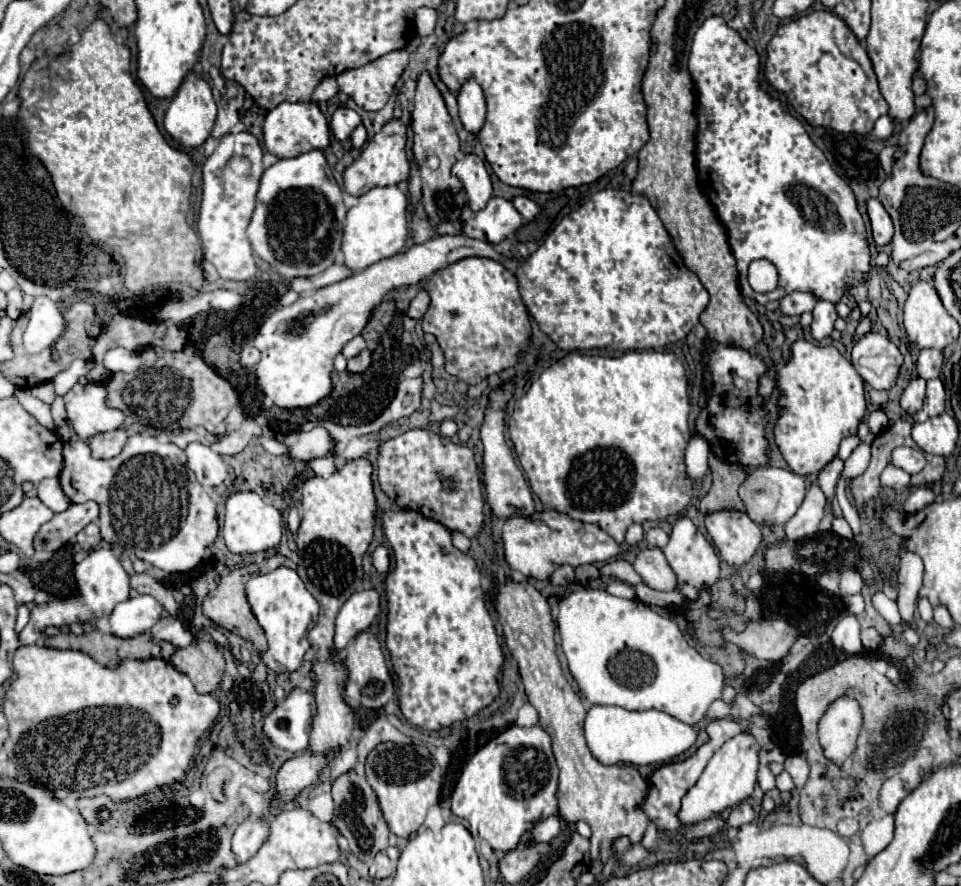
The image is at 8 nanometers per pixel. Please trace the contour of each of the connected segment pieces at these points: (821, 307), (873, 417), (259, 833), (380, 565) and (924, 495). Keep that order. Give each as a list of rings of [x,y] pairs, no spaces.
[[[820,300],[816,304],[816,308],[812,310],[812,326],[810,326],[810,332],[816,340],[822,340],[826,336],[832,334],[834,330],[834,322],[836,322],[836,310],[834,310],[834,304],[832,302],[826,302],[826,300]]]
[[[874,410],[868,416],[868,428],[875,436],[878,436],[889,428],[889,419],[882,410]]]
[[[264,818],[258,820],[246,820],[242,822],[232,838],[232,852],[236,856],[238,862],[246,862],[250,860],[258,848],[264,844],[264,838],[268,836],[268,824],[264,822]]]
[[[378,546],[378,548],[374,550],[372,558],[374,558],[374,568],[376,568],[378,572],[384,574],[384,572],[390,570],[390,552],[386,550],[386,546]]]
[[[918,487],[918,489],[913,489],[913,492],[910,492],[908,494],[908,497],[904,502],[904,510],[907,513],[913,513],[922,510],[928,504],[934,502],[934,500],[935,500],[935,495],[931,488]]]

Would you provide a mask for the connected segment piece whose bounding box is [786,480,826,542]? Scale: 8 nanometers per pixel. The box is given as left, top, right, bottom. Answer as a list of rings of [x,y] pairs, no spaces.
[[[814,480],[806,492],[806,498],[798,512],[786,522],[786,538],[804,542],[816,534],[816,528],[824,516],[824,504],[826,496],[818,486],[818,480]]]

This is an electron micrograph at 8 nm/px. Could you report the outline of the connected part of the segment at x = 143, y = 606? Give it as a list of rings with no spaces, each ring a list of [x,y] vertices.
[[[152,596],[128,598],[110,614],[110,632],[118,638],[134,638],[148,632],[160,616],[162,606]]]

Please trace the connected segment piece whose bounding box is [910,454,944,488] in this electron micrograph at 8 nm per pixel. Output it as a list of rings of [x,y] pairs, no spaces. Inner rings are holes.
[[[926,454],[928,464],[924,466],[924,472],[918,476],[912,476],[910,488],[914,486],[932,486],[934,482],[938,482],[944,474],[944,458],[942,456],[934,456],[934,454]]]

